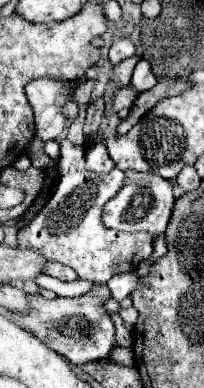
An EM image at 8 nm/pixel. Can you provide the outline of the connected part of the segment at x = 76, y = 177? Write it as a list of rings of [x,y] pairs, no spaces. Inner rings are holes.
[[[68,139],[60,143],[60,153],[60,183],[42,211],[26,227],[20,229],[18,245],[22,249],[34,247],[50,261],[72,267],[80,279],[88,279],[94,283],[106,283],[116,273],[134,271],[142,261],[152,257],[152,235],[148,235],[146,231],[122,233],[108,229],[102,223],[104,205],[120,191],[120,187],[124,187],[126,175],[120,169],[112,169],[104,175],[92,175],[92,171],[88,171],[84,165],[84,149],[70,143]]]

